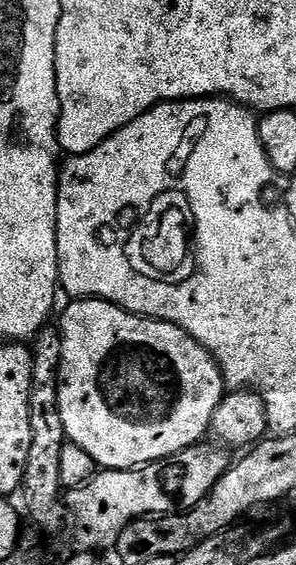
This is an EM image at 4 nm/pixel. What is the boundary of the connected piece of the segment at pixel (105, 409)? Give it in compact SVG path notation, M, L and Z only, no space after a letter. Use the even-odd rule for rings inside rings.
M74 299L62 313L60 328L62 330L62 362L58 368L58 397L60 416L64 423L67 438L75 441L102 469L137 469L139 465L150 465L153 461L162 461L165 457L176 455L180 451L199 444L207 436L210 420L216 407L224 396L222 370L210 352L192 335L185 333L167 321L157 321L154 317L138 317L111 301L97 299Z

